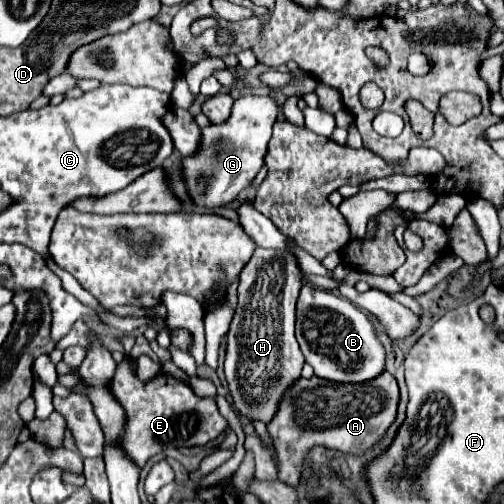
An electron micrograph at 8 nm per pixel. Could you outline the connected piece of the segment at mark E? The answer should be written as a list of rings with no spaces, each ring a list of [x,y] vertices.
[[[122,361],[118,367],[116,367],[116,375],[114,375],[114,381],[112,381],[112,393],[116,395],[118,403],[126,409],[126,415],[128,415],[128,423],[126,423],[126,433],[122,437],[122,447],[126,449],[126,453],[130,455],[130,459],[144,467],[144,463],[156,455],[156,453],[162,453],[164,449],[170,449],[170,447],[204,447],[212,441],[216,441],[226,429],[228,429],[228,421],[224,425],[224,417],[220,415],[218,407],[216,407],[216,401],[214,397],[198,397],[188,383],[168,375],[168,373],[162,373],[162,375],[156,375],[154,379],[142,383],[136,375],[132,375],[130,367],[126,361]]]

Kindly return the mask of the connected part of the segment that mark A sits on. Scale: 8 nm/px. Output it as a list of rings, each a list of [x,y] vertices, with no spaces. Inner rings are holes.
[[[388,371],[362,385],[344,385],[320,377],[300,377],[298,383],[288,387],[284,399],[280,399],[276,417],[272,417],[272,421],[266,425],[280,459],[278,479],[296,487],[304,455],[314,445],[328,445],[330,449],[338,449],[342,453],[362,453],[370,449],[392,425],[396,407],[398,383]]]

